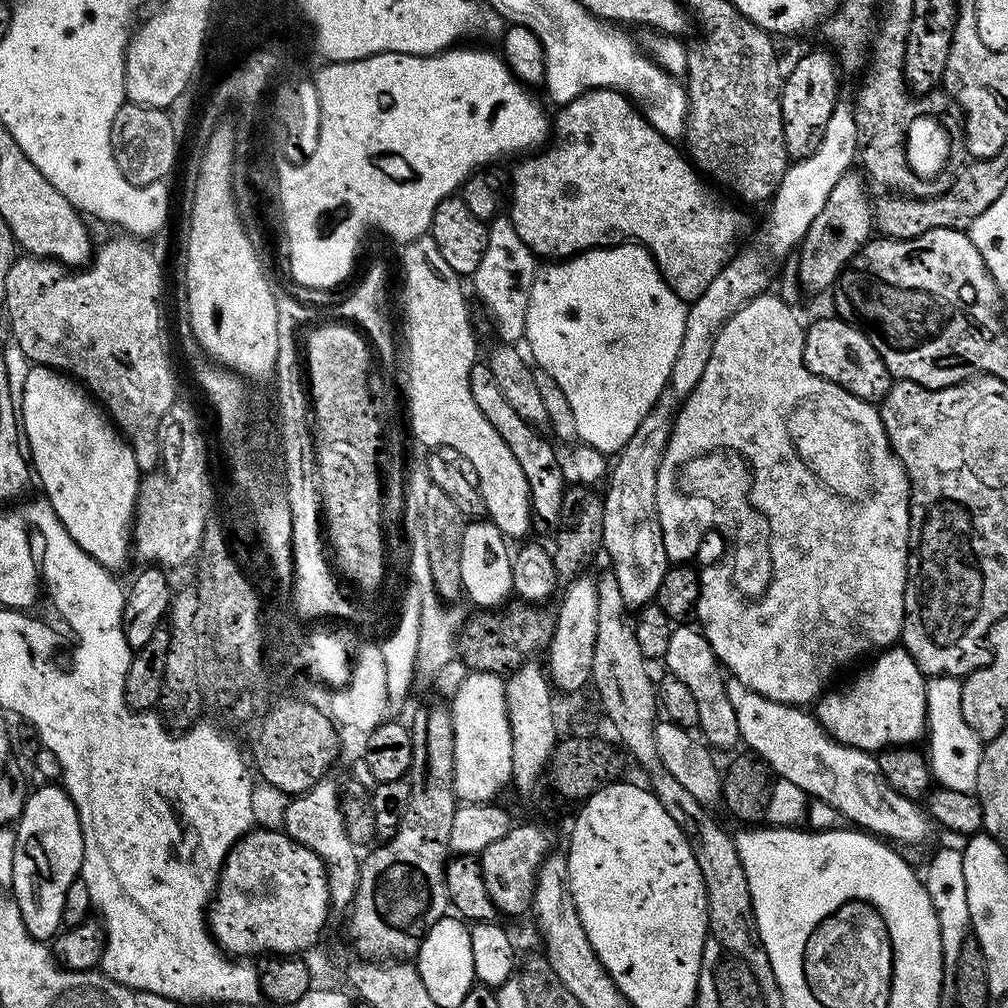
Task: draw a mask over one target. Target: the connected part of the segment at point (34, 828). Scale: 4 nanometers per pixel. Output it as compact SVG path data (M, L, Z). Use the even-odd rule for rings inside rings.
M48 782L31 790L24 797L24 809L14 828L16 845L10 892L28 933L36 940L48 942L64 924L62 902L66 902L66 890L80 875L84 835L78 810L59 783Z

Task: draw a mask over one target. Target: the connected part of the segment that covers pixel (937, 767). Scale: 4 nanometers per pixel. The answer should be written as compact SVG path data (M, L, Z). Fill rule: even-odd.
M933 676L926 683L926 708L928 727L926 729L926 755L930 761L935 783L952 791L975 793L978 782L978 762L982 741L966 726L962 718L961 681L955 676Z

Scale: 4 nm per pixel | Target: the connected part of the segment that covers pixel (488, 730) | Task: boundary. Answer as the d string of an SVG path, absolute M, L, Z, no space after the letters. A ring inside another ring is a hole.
M469 671L451 697L457 801L470 804L492 802L504 787L509 787L512 778L512 743L504 686L505 681L495 672Z

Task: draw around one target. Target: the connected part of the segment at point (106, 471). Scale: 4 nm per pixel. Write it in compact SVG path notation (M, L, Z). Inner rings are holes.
M32 366L26 379L22 397L22 433L29 438L30 464L34 476L44 487L43 495L50 502L54 514L66 526L70 538L113 574L128 564L133 555L132 521L136 515L136 496L140 493L142 473L136 464L132 447L111 423L105 409L75 379L65 373L43 366Z

